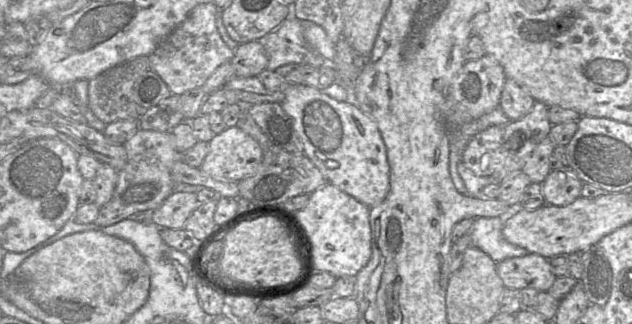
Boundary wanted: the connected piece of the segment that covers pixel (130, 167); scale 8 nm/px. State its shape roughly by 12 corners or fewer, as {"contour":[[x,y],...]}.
{"contour":[[138,129],[94,224],[157,209],[182,154],[168,132]]}

